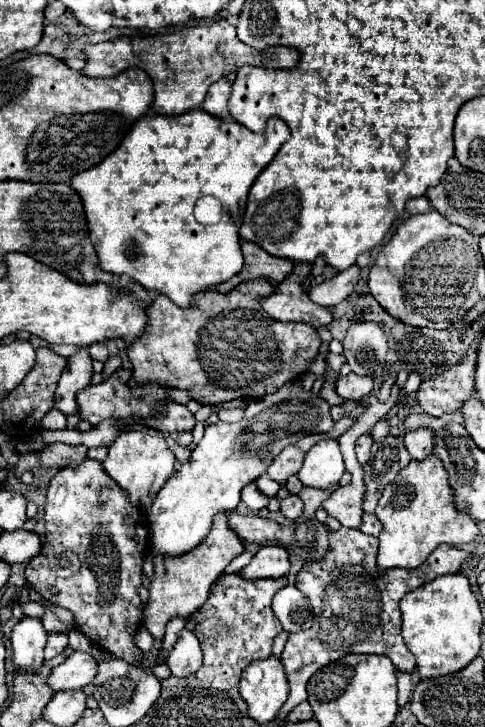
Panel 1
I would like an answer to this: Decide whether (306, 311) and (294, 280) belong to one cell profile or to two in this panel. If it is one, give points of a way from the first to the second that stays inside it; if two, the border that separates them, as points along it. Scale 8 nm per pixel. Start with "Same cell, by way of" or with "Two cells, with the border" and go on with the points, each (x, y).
Same cell, by way of (297, 295)

